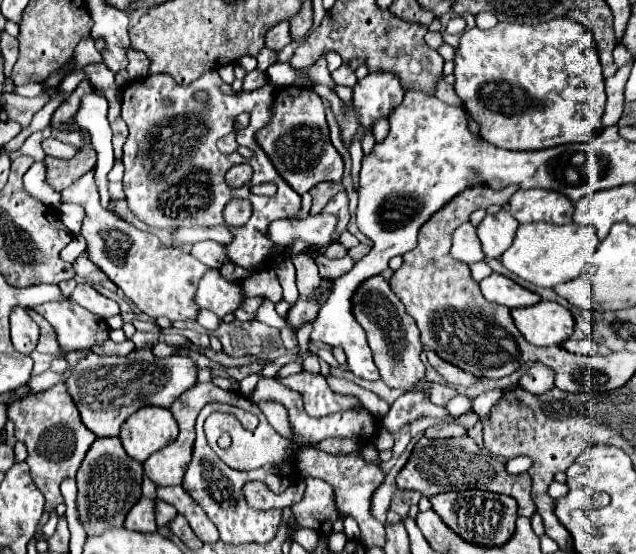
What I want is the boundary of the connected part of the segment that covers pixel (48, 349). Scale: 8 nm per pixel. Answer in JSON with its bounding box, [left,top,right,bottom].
[28,309,60,355]

